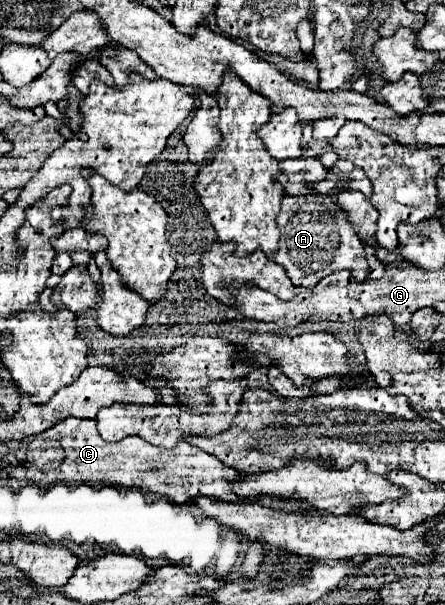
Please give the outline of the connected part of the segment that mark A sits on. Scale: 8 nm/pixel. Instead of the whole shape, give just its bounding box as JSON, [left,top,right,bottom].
[275,195,368,287]

